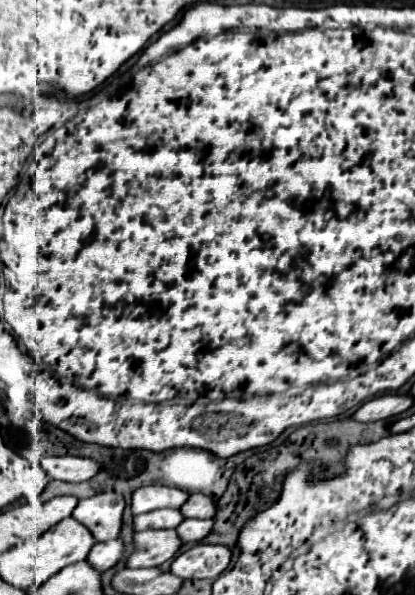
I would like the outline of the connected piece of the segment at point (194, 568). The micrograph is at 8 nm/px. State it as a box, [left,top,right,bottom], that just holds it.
[172,543,230,579]

